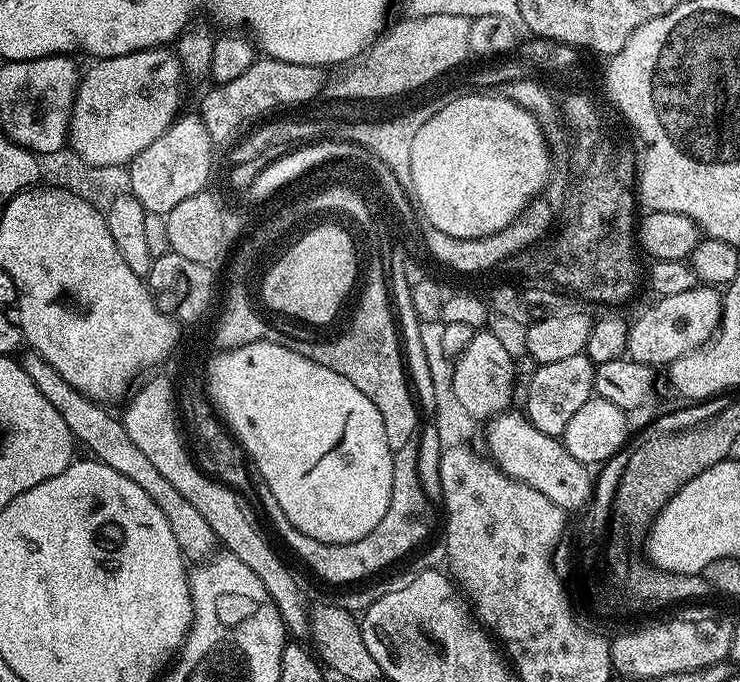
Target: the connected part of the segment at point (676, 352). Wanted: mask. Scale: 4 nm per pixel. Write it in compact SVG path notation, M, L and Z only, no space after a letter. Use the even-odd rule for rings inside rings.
M697 286L682 294L661 296L656 302L653 308L646 309L628 326L627 359L649 366L673 364L678 358L708 343L715 337L720 327L720 315L724 312L721 293L712 286Z

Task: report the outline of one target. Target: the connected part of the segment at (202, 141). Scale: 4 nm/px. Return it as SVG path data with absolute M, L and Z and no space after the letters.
M181 115L165 130L162 138L154 138L154 142L150 142L150 146L146 146L146 150L142 150L142 154L138 154L131 164L127 165L131 196L142 202L145 212L164 216L174 210L178 202L186 202L186 198L209 187L212 151L212 139L210 134L206 134L206 126L199 115Z

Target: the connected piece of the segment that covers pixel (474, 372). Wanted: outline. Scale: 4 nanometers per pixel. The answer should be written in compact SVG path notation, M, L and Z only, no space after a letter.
M480 330L453 363L453 388L467 413L477 422L487 421L501 412L509 411L517 379L517 361L508 348L489 330Z

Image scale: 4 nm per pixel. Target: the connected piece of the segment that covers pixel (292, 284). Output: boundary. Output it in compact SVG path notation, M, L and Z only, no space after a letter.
M320 222L309 232L307 229L296 247L267 275L265 293L272 307L291 312L292 321L328 326L349 299L348 284L352 284L352 244L348 244L344 232L336 232L336 228L328 228Z

